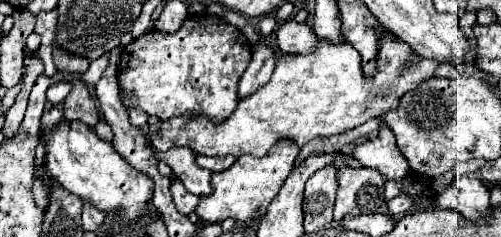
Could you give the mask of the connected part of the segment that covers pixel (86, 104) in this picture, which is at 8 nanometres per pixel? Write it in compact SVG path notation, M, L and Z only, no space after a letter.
M72 80L70 86L72 86L70 94L62 102L64 120L68 120L68 122L80 120L80 122L88 124L90 128L94 128L98 124L98 120L100 120L100 112L96 108L94 98L90 96L88 86L82 84L82 80Z

